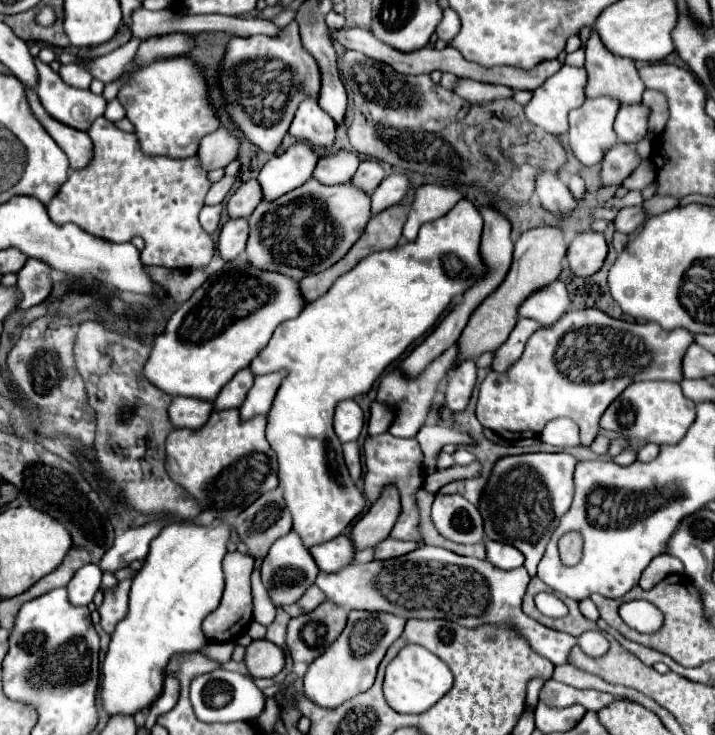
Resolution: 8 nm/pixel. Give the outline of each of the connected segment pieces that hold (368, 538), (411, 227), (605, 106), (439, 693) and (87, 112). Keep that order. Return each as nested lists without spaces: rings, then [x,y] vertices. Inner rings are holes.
[[[392,484],[384,486],[380,498],[352,528],[352,540],[356,544],[356,550],[376,546],[384,538],[388,538],[400,512],[402,512],[402,504],[400,504],[398,488]]]
[[[426,184],[416,190],[416,198],[412,202],[408,220],[404,224],[404,238],[416,240],[418,230],[426,222],[434,222],[436,218],[442,218],[446,212],[450,212],[464,196],[458,188],[440,186],[440,184]]]
[[[600,96],[600,98],[586,98],[582,108],[576,108],[570,112],[570,132],[568,132],[570,148],[582,164],[592,166],[592,164],[602,162],[604,154],[618,142],[618,136],[612,128],[618,108],[620,108],[618,100],[610,96]]]
[[[406,646],[386,668],[384,696],[386,702],[396,712],[420,714],[426,712],[430,706],[434,706],[448,692],[448,688],[452,688],[452,684],[454,684],[454,676],[450,668],[442,660],[438,660],[438,656],[434,656],[430,650],[420,646]]]
[[[34,58],[34,62],[36,62],[36,68],[38,68],[36,94],[40,96],[42,106],[46,108],[46,112],[48,112],[52,118],[56,118],[56,120],[60,120],[60,122],[64,122],[64,124],[68,124],[68,126],[72,126],[72,128],[76,128],[76,130],[88,130],[90,124],[106,112],[106,100],[104,100],[104,96],[96,96],[96,94],[92,94],[90,90],[80,90],[80,88],[74,88],[74,86],[66,84],[66,82],[60,78],[60,74],[56,74],[56,72],[54,72],[48,64],[44,64],[40,58]]]

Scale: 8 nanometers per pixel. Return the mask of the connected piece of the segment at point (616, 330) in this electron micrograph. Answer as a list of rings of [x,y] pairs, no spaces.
[[[584,308],[576,312],[566,312],[550,328],[534,332],[526,344],[524,354],[516,360],[508,372],[492,372],[484,378],[478,396],[478,420],[484,428],[500,434],[506,440],[534,438],[542,428],[554,418],[570,418],[580,428],[580,440],[590,446],[598,436],[598,422],[610,402],[620,396],[620,392],[636,380],[682,380],[682,356],[688,344],[694,342],[694,334],[684,332],[684,328],[664,332],[658,324],[632,324],[608,316],[598,308]]]

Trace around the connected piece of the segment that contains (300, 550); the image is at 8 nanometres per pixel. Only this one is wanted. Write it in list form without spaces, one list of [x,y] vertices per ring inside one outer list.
[[[290,530],[288,534],[280,536],[268,550],[264,562],[262,562],[262,582],[270,592],[270,598],[276,606],[284,606],[284,604],[292,604],[296,602],[316,580],[318,576],[318,566],[310,554],[310,550],[302,544],[300,536]]]

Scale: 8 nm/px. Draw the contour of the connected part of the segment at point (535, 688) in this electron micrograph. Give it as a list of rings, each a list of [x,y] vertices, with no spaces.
[[[532,678],[532,680],[528,682],[528,698],[526,698],[528,708],[536,708],[536,704],[538,704],[538,694],[540,694],[540,690],[542,690],[544,684],[546,684],[544,678]]]

